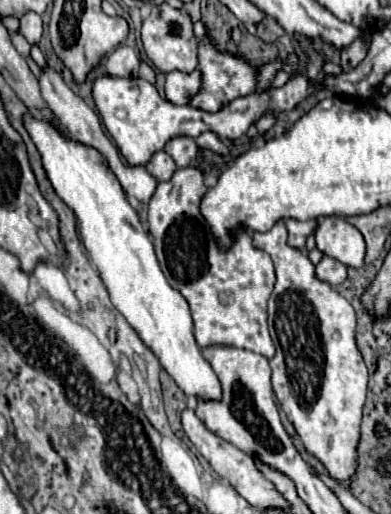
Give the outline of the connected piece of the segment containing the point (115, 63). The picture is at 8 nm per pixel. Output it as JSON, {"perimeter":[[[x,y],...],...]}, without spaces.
{"perimeter":[[[120,45],[106,61],[106,73],[114,77],[138,77],[138,67],[140,57],[128,45]]]}

